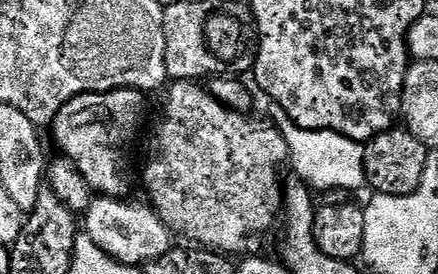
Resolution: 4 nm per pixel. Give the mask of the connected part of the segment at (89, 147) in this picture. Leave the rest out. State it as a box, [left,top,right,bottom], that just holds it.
[52,88,144,198]

